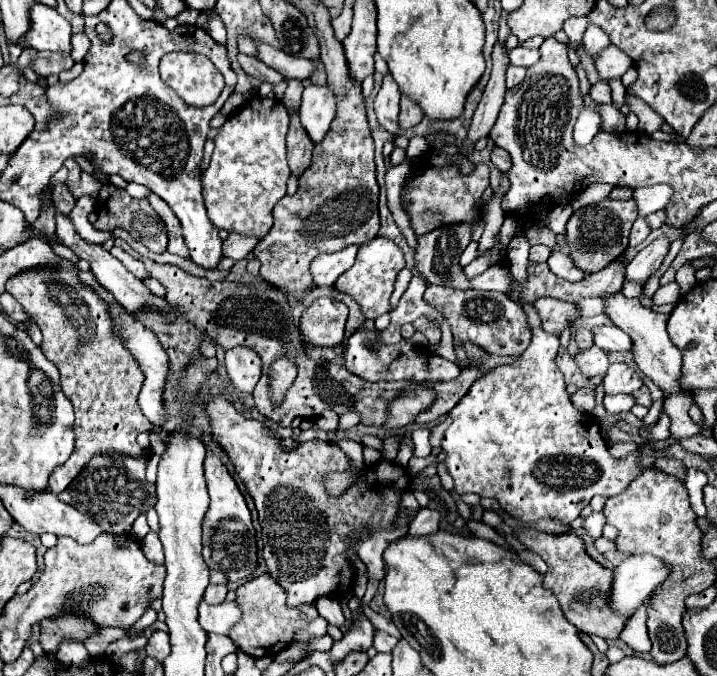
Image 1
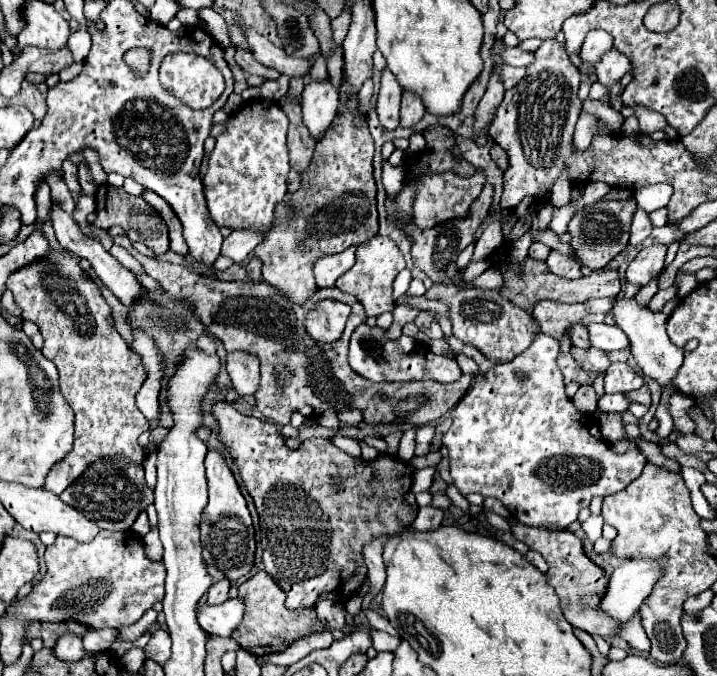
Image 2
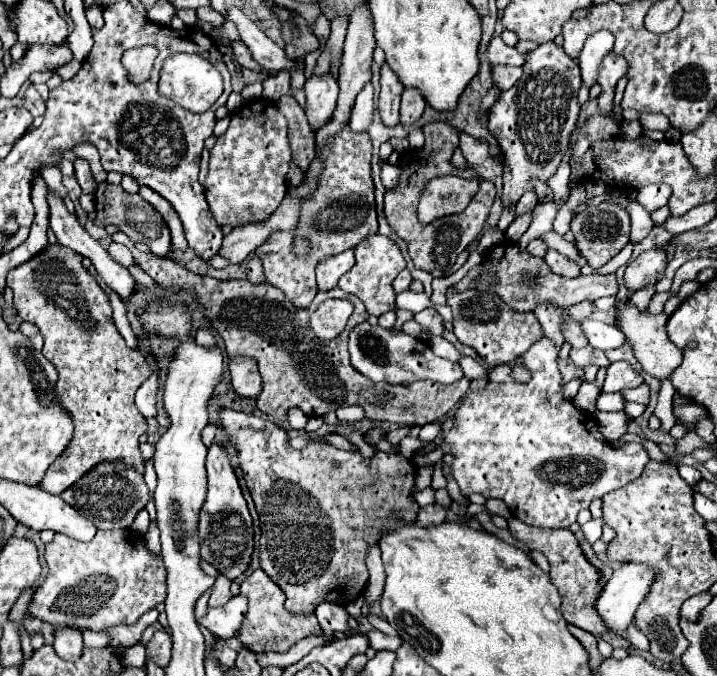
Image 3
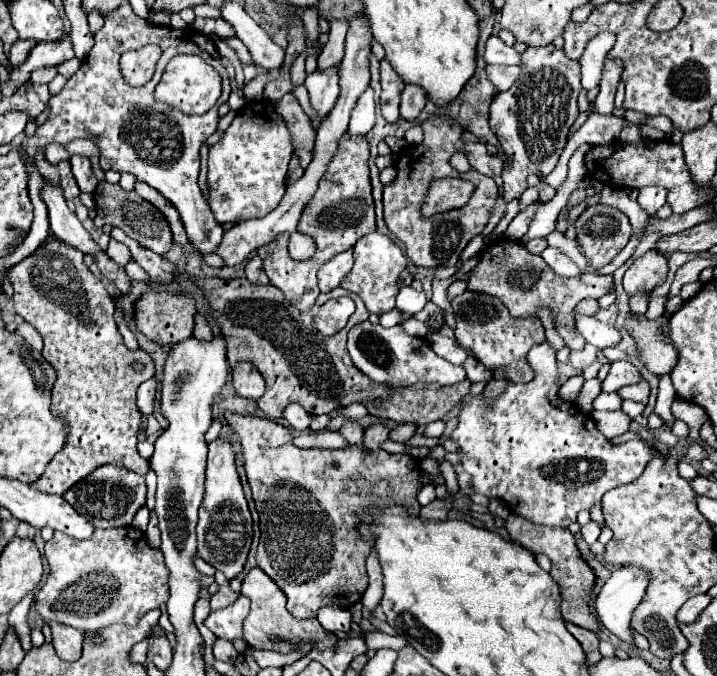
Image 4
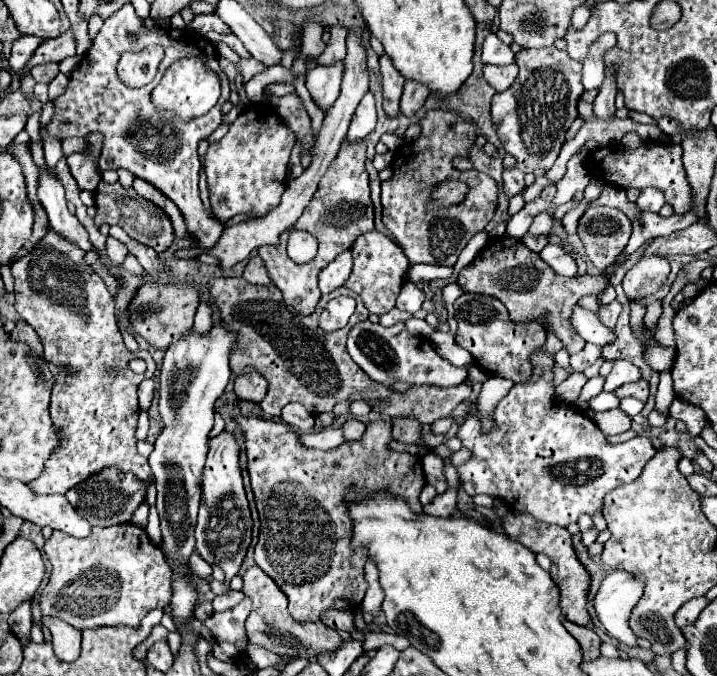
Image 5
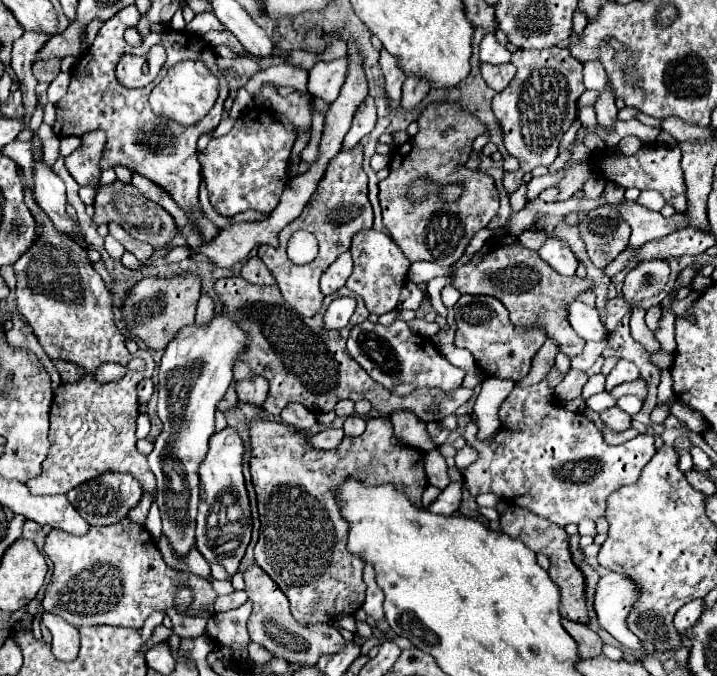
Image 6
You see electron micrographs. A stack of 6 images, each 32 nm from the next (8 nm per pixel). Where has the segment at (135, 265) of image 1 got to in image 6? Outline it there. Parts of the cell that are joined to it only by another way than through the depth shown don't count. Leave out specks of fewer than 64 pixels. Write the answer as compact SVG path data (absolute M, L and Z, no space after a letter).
M106 236L106 252L108 252L108 256L110 258L114 258L114 260L120 260L122 258L122 254L124 254L124 246L122 244L118 244L112 236Z

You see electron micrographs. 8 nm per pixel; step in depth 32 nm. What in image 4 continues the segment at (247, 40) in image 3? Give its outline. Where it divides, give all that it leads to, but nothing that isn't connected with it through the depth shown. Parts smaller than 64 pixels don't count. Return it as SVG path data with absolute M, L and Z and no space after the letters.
M224 2L220 8L220 16L232 24L236 30L236 36L244 42L244 46L250 50L252 60L266 70L278 68L284 62L284 50L272 42L272 38L256 24L244 8L236 2Z

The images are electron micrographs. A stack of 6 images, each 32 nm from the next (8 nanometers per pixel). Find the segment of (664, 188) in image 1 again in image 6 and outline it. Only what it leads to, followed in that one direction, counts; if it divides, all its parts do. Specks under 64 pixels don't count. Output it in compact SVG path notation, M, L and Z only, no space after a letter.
M644 190L644 192L640 194L638 202L640 202L642 206L650 208L650 210L656 210L656 212L660 212L662 206L666 204L664 198L662 198L662 194L660 194L660 192L654 192L654 190Z

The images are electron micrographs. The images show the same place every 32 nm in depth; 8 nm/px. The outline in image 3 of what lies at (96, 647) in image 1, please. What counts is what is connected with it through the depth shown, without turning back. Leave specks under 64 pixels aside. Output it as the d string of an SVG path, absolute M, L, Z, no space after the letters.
M106 630L92 632L83 632L83 643L85 647L89 648L102 648L108 644L110 640L110 635Z

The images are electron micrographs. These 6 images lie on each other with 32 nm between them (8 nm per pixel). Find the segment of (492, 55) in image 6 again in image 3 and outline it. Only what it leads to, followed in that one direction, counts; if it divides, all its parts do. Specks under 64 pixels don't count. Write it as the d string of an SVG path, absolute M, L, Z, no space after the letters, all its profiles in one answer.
M494 36L488 44L486 58L490 64L510 64L510 66L522 66L524 54L520 54L516 48L510 48L502 42L500 36Z

